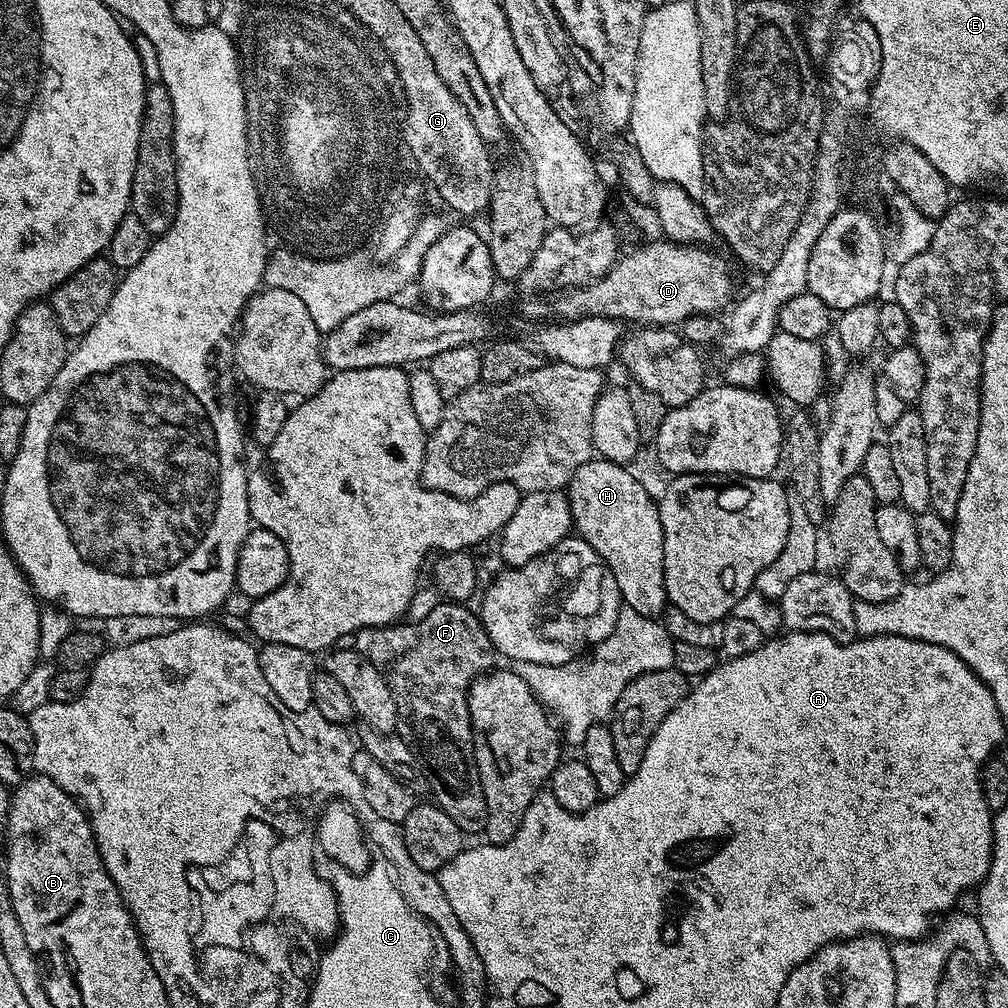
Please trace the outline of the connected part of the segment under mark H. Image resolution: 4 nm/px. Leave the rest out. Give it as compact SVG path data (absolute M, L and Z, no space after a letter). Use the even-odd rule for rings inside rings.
M603 458L587 460L572 475L566 495L572 511L572 527L579 539L585 540L602 558L604 565L614 574L623 607L638 610L638 614L653 618L663 617L664 608L669 607L664 585L664 535L657 501L640 485L634 473L625 465L615 464Z

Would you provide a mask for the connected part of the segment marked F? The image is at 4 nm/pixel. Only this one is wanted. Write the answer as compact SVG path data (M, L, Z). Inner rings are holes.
M440 602L421 620L413 624L385 624L382 628L362 628L354 636L354 647L383 672L392 692L400 692L404 700L404 734L416 744L416 761L422 769L422 780L432 791L431 799L454 821L465 834L483 833L486 826L486 798L482 794L482 782L476 769L474 746L472 745L472 723L468 713L468 688L477 676L493 671L498 653L479 615L460 602Z

